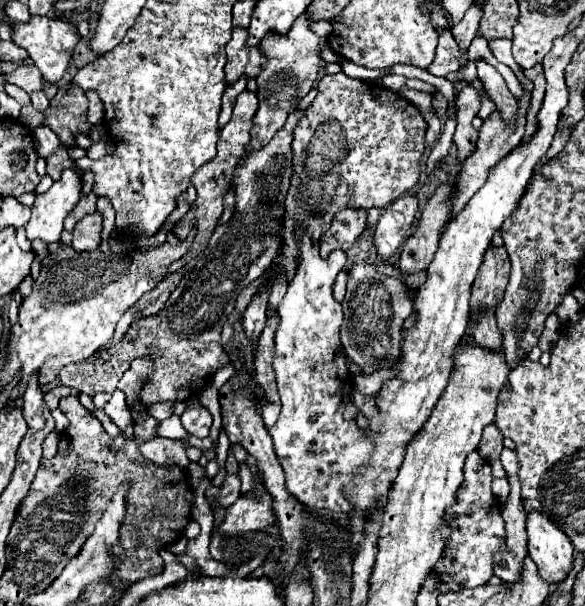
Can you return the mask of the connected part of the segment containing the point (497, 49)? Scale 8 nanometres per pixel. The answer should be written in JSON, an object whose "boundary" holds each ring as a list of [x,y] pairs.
{"boundary":[[[502,38],[492,40],[489,42],[489,48],[499,62],[512,69],[522,86],[526,86],[526,88],[528,88],[528,92],[532,92],[534,84],[524,76],[523,70],[517,65],[513,58],[511,51],[512,39]]]}

